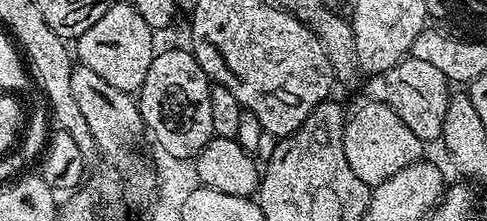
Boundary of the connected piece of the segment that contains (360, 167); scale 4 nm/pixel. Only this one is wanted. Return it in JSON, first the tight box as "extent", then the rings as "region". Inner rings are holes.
{"extent":[343,101,424,187],"region":[[[365,101],[347,119],[343,134],[343,149],[350,170],[368,187],[376,187],[394,174],[421,159],[424,142],[385,103]]]}

